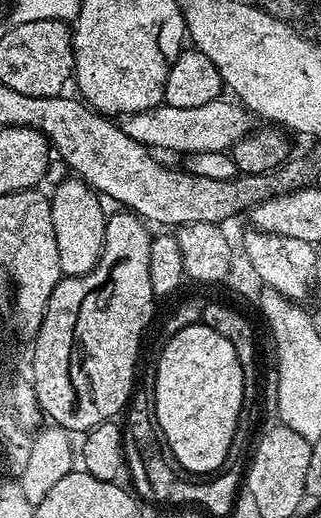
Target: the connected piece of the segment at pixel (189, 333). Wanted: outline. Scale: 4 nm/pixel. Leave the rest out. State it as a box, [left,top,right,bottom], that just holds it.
[152,324,243,476]

